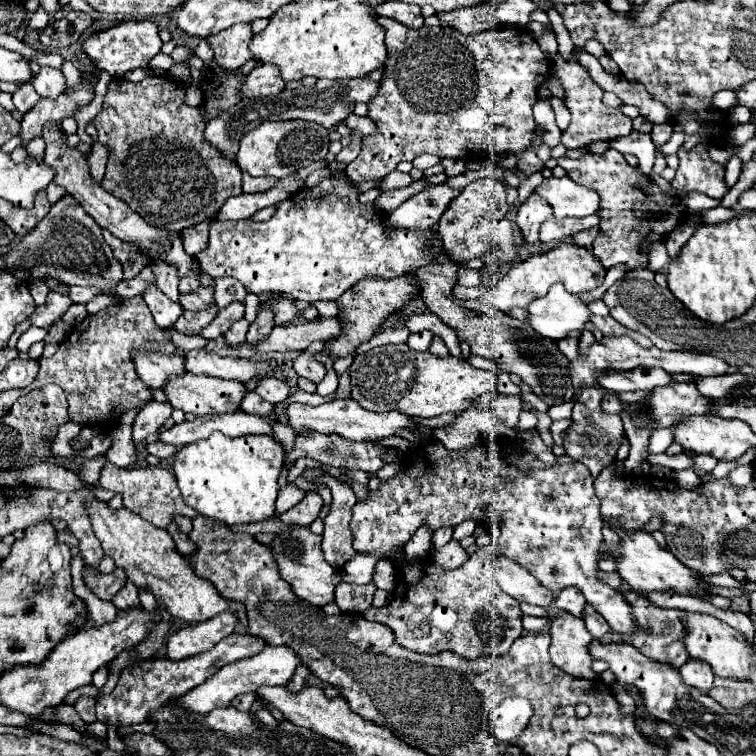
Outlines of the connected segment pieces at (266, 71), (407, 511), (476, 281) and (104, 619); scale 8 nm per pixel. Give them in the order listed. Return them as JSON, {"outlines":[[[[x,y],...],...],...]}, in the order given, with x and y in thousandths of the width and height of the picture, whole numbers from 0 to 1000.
{"outlines":[[[[343,85],[321,106],[321,111],[316,116],[316,124],[319,124],[319,130],[361,127],[374,116],[377,116],[377,108],[366,101],[366,93],[358,85]]],[[[644,579],[634,590],[620,595],[597,598],[586,587],[565,587],[541,602],[538,616],[522,632],[515,632],[504,648],[491,651],[485,664],[472,664],[467,672],[464,704],[467,704],[467,725],[472,730],[488,730],[501,738],[515,738],[525,722],[538,720],[538,714],[549,706],[549,701],[562,693],[567,698],[583,696],[604,696],[607,690],[626,685],[639,690],[652,690],[660,698],[660,709],[655,720],[663,733],[700,754],[721,778],[731,783],[742,783],[750,775],[761,775],[771,783],[779,802],[784,802],[808,828],[808,833],[819,841],[835,841],[845,833],[840,820],[837,802],[829,796],[824,783],[816,783],[806,772],[792,765],[792,722],[798,717],[798,688],[792,683],[792,659],[784,646],[787,632],[782,630],[774,614],[747,614],[747,616],[724,616],[716,608],[708,611],[705,624],[700,630],[689,627],[679,614],[671,611],[668,601],[663,601],[663,590]]],[[[607,352],[607,376],[610,378],[639,378],[639,368],[634,360],[626,360],[626,357],[615,357],[612,352]]],[[[106,735],[94,739],[94,761],[97,780],[111,796],[114,796],[116,812],[124,829],[148,823],[155,815],[155,806],[148,796],[131,794],[115,778],[110,769],[108,753],[111,742]]]]}

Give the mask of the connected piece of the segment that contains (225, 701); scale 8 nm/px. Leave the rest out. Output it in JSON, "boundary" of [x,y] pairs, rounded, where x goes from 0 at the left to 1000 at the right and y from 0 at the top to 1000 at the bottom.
{"boundary":[[[351,854],[343,865],[313,873],[308,878],[300,878],[298,884],[292,884],[287,892],[282,892],[279,897],[274,897],[266,907],[255,910],[250,918],[239,921],[237,931],[239,937],[250,939],[250,942],[261,942],[261,944],[274,944],[282,937],[290,934],[303,934],[306,926],[316,918],[324,915],[337,915],[345,905],[356,905],[356,907],[366,907],[366,905],[380,905],[388,899],[393,884],[401,878],[401,873],[396,870],[393,862],[388,862],[388,857],[380,854]]]}

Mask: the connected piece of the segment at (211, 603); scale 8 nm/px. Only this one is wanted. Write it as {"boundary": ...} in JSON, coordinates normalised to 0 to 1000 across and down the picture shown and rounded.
{"boundary":[[[123,664],[118,669],[118,683],[126,709],[134,714],[136,730],[147,735],[157,751],[165,754],[168,765],[184,780],[200,783],[221,812],[226,812],[234,820],[258,825],[258,823],[271,823],[298,807],[308,807],[313,812],[311,839],[329,839],[324,802],[319,796],[295,791],[274,765],[261,762],[250,741],[245,741],[245,735],[234,730],[231,717],[221,706],[221,701],[205,698],[194,688],[165,672],[144,675],[142,664]]]}

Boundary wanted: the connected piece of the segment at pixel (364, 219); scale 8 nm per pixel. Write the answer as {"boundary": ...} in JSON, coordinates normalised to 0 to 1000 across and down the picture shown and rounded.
{"boundary":[[[433,233],[422,246],[417,249],[401,249],[398,254],[393,254],[390,259],[385,259],[382,265],[372,267],[361,283],[358,291],[353,294],[335,294],[335,291],[313,291],[313,294],[298,294],[298,296],[290,296],[287,291],[276,299],[276,323],[274,328],[269,328],[258,344],[263,349],[263,354],[269,360],[274,360],[279,368],[298,368],[298,365],[306,365],[311,370],[316,370],[327,386],[335,386],[335,389],[348,389],[348,386],[374,386],[380,392],[388,392],[393,397],[403,397],[409,402],[419,399],[419,397],[443,397],[448,394],[456,384],[462,384],[472,370],[478,368],[485,368],[485,365],[504,365],[504,368],[522,368],[522,365],[533,365],[538,360],[546,360],[552,357],[554,352],[562,352],[567,347],[573,347],[573,336],[565,333],[565,317],[573,312],[570,304],[562,304],[562,307],[517,307],[517,312],[512,315],[509,312],[509,294],[504,291],[504,286],[496,280],[493,270],[488,272],[480,272],[475,270],[472,265],[475,254],[470,249],[467,241],[456,241],[456,238],[448,238],[448,235],[440,235],[440,233]]]}

